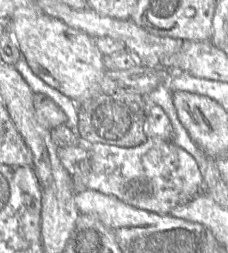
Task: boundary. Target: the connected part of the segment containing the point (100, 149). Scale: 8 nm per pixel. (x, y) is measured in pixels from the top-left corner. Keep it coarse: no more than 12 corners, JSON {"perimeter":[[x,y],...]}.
{"perimeter":[[171,141],[85,145],[98,191],[169,215],[204,192],[196,160]]}

